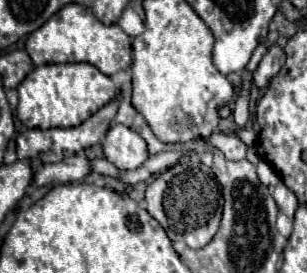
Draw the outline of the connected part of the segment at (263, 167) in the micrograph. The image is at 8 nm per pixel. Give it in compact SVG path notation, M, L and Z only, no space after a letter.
M261 161L261 163L257 165L257 175L259 175L259 181L261 181L263 185L271 185L271 187L275 187L275 185L281 181L279 173L277 173L267 161Z

